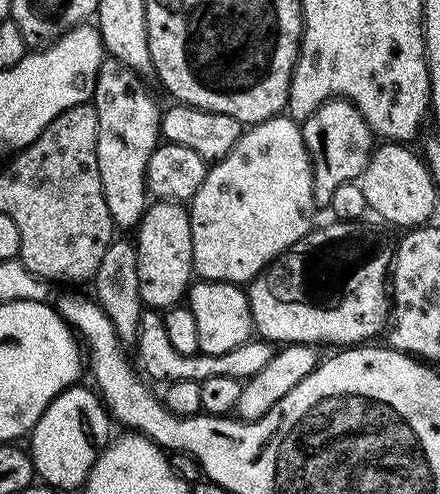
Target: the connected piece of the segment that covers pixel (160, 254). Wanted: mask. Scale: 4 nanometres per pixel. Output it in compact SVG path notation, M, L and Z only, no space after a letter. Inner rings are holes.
M181 202L150 203L137 223L135 243L142 305L153 310L168 310L180 305L195 280L188 207Z

